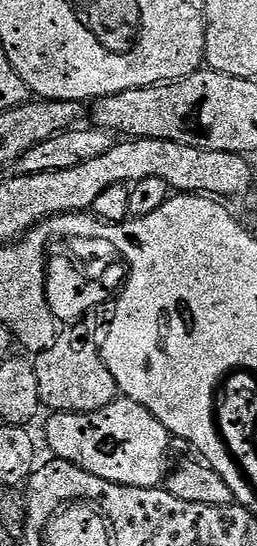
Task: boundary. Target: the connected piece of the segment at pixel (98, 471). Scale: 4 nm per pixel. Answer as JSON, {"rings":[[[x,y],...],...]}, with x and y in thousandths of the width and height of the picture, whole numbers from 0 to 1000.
{"rings":[[[455,729],[424,744],[409,744],[374,755],[218,755],[187,760],[183,769],[183,813],[198,819],[195,833],[218,842],[249,842],[253,846],[284,846],[304,857],[327,857],[346,868],[362,868],[377,875],[409,875],[444,886],[471,890],[518,890],[521,894],[615,894],[638,885],[650,868],[650,830],[673,804],[650,782],[630,777],[580,751],[564,751],[564,744],[549,744],[533,736],[490,729]]]}

